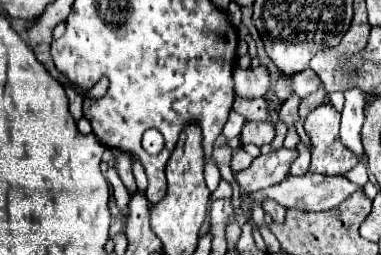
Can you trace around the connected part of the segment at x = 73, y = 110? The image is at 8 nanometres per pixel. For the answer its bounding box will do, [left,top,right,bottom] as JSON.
[66,86,82,122]

